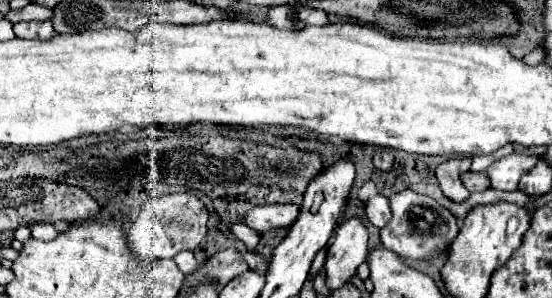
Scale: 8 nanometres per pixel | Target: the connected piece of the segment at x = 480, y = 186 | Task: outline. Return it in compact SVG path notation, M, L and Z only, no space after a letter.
M468 172L462 178L462 184L470 190L470 192L484 192L490 188L490 178L486 172Z

